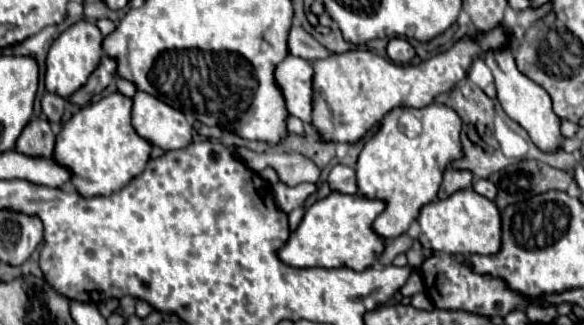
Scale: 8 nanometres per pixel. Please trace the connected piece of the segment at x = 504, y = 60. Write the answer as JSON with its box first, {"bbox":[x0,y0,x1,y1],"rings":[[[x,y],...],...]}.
{"bbox":[485,49,563,153],"rings":[[[503,49],[503,51],[489,51],[485,57],[487,67],[491,69],[493,77],[495,77],[495,87],[497,87],[497,99],[503,107],[503,111],[517,121],[531,137],[531,141],[543,151],[543,153],[555,153],[557,149],[561,149],[563,143],[563,135],[561,135],[561,119],[553,113],[551,107],[551,97],[547,95],[547,91],[543,87],[539,87],[537,83],[533,83],[529,77],[525,77],[517,67],[515,67],[515,59],[513,59],[513,51],[511,49]]]}

